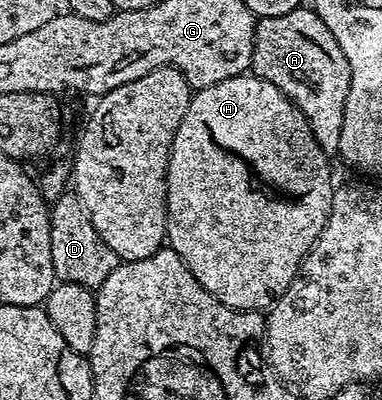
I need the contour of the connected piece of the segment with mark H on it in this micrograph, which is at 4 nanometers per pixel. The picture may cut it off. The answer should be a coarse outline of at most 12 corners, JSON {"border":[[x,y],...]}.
{"border":[[243,74],[174,132],[166,240],[269,309],[328,222],[302,111]]}

